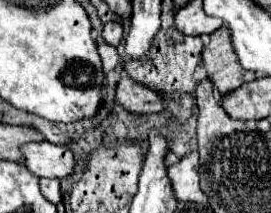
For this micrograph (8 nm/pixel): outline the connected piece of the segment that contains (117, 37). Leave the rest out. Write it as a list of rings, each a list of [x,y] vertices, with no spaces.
[[[107,23],[103,29],[103,39],[105,43],[117,47],[123,41],[123,27],[119,23]]]

